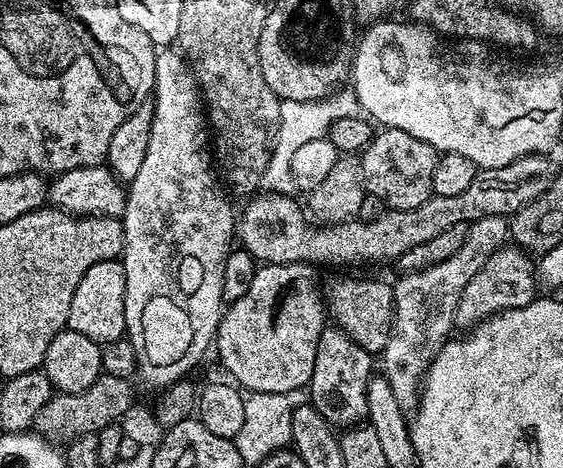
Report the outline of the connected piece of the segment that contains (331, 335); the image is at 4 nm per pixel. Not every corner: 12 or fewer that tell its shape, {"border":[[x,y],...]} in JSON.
{"border":[[321,331],[307,393],[334,427],[367,417],[370,352]]}

